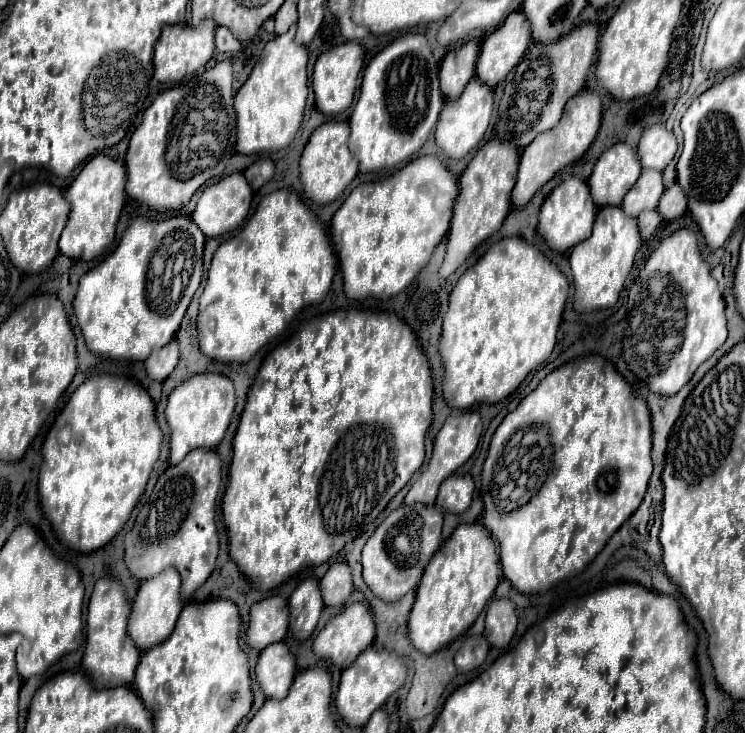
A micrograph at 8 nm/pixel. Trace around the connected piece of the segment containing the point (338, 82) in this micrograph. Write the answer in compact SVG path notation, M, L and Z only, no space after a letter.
M356 41L342 43L322 53L316 59L314 73L312 73L312 89L316 95L318 111L322 111L324 115L338 115L346 111L352 105L352 99L356 93L356 81L358 81L362 67L364 67L364 47Z

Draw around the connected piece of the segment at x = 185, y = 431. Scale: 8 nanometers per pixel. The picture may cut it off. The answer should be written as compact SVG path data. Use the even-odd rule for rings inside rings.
M198 373L192 375L188 381L180 383L168 397L166 405L166 421L172 431L170 435L170 463L176 465L186 457L188 451L196 447L218 447L224 439L224 433L230 425L232 413L236 407L234 385L228 377L216 373Z

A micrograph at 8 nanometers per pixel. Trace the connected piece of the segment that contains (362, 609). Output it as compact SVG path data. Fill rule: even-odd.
M352 603L350 607L346 607L340 615L332 617L324 629L318 633L312 649L318 657L326 657L330 659L334 665L346 669L354 663L354 659L374 643L374 617L372 617L372 611L368 609L368 605L364 603Z

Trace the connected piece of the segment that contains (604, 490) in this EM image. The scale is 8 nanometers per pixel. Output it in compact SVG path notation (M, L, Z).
M586 355L574 361L568 361L566 365L558 367L556 371L548 373L538 387L526 395L520 405L504 417L504 421L498 425L488 457L484 461L482 469L482 499L484 499L484 527L492 533L492 537L500 543L500 563L504 577L518 589L520 593L544 593L550 589L552 583L564 579L570 573L582 571L606 545L606 541L620 529L620 525L640 507L646 489L648 479L652 475L652 423L650 423L650 411L646 407L646 401L642 397L636 397L632 387L626 383L626 379L616 371L616 367L606 361L600 355Z

